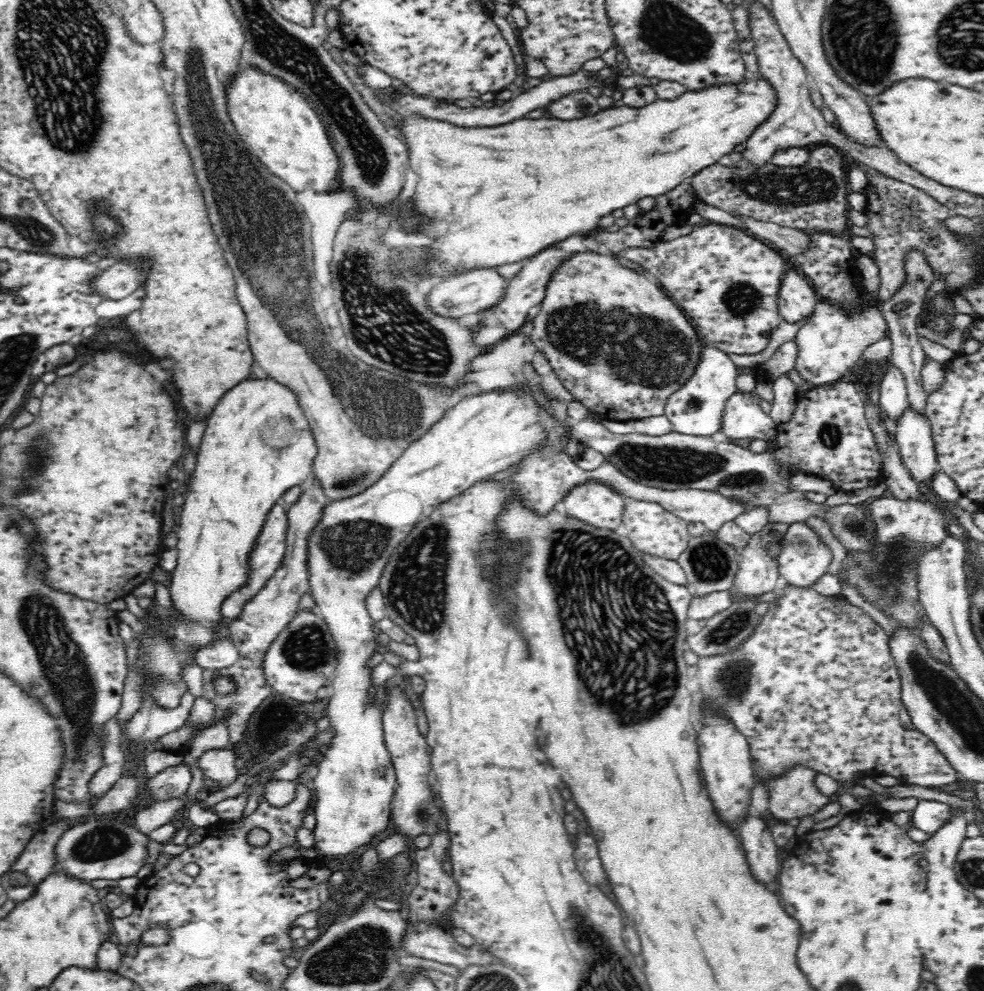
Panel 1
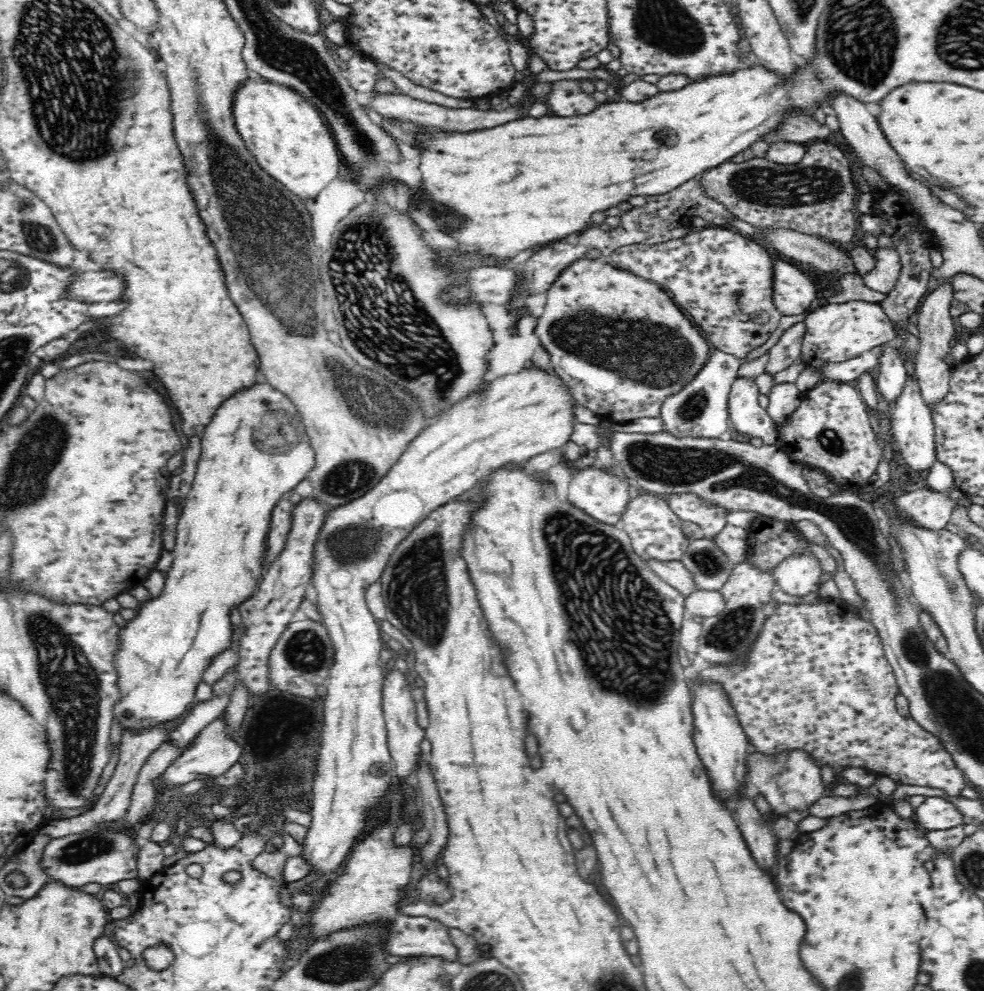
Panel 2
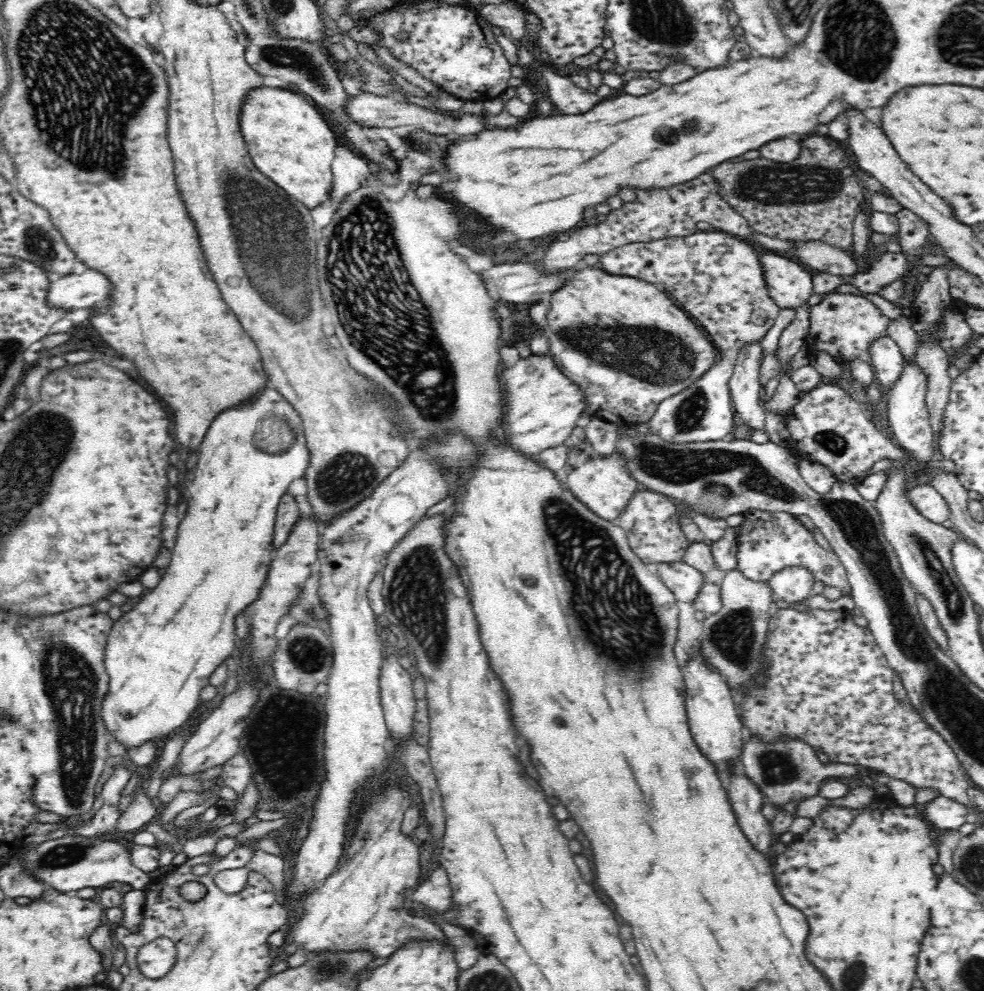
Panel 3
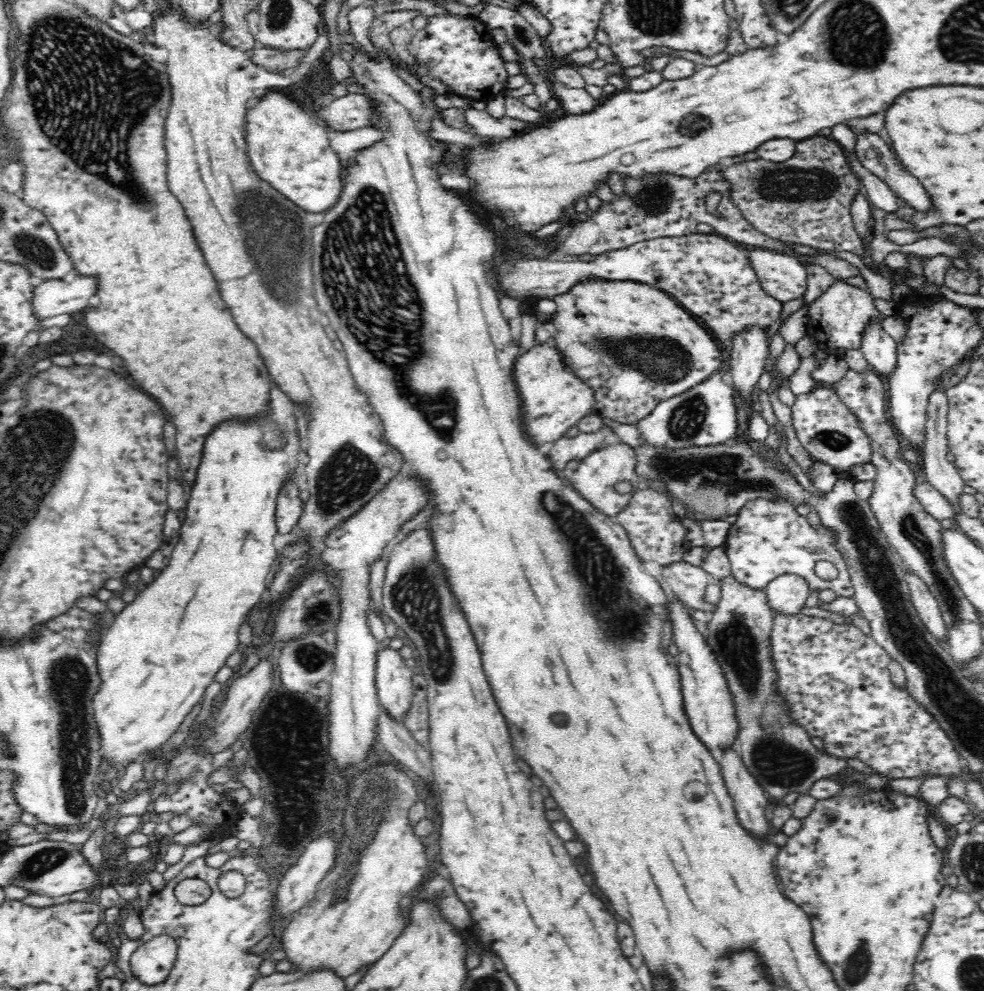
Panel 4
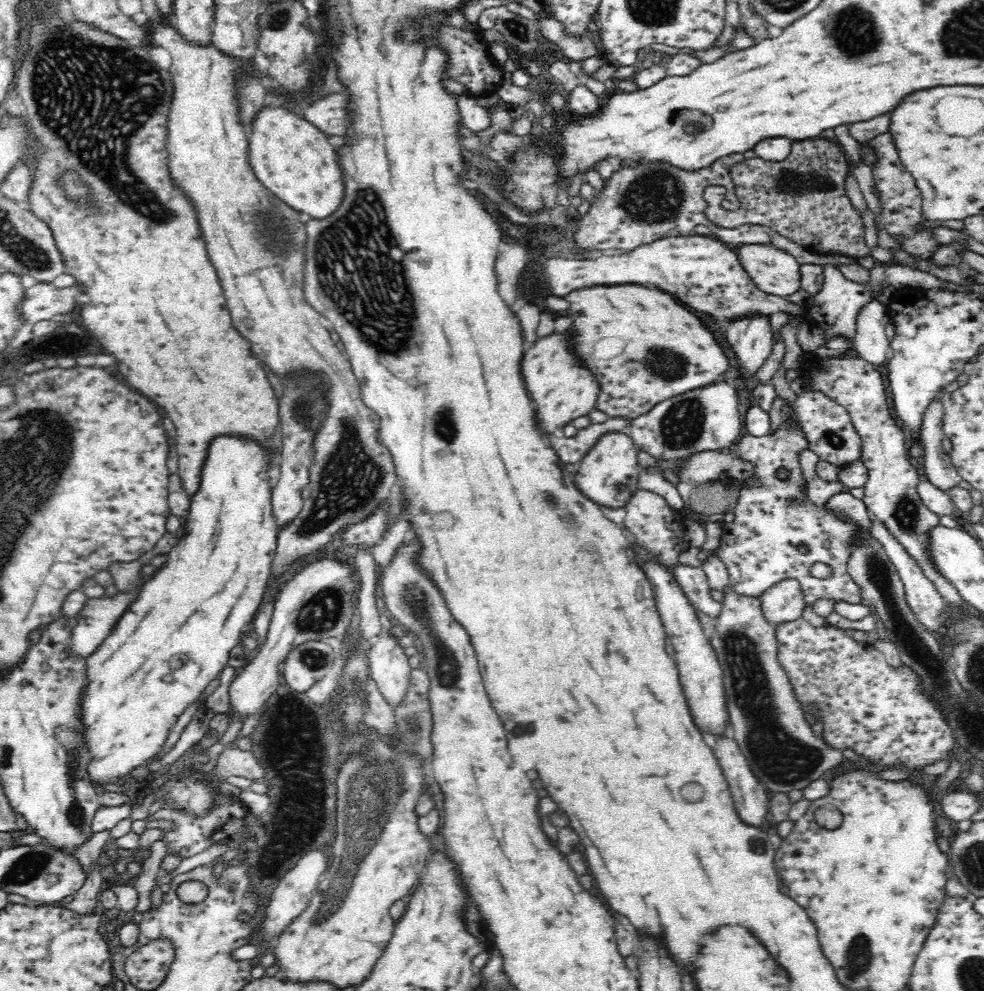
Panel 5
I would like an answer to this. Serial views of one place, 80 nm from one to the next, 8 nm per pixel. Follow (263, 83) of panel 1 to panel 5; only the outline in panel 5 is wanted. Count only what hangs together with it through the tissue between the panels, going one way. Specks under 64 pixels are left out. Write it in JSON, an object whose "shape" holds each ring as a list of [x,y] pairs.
{"shape":[[[268,104],[257,114],[253,127],[248,132],[249,163],[260,182],[276,198],[285,202],[298,213],[306,212],[314,220],[324,220],[338,210],[344,200],[345,184],[341,168],[337,163],[337,153],[328,142],[328,135],[320,132],[312,123],[298,116],[283,105]]]}

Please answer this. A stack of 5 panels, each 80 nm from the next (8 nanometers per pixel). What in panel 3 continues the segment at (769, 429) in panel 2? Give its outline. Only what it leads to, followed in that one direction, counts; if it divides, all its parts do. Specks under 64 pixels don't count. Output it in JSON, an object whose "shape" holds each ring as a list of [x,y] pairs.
{"shape":[[[755,340],[742,345],[737,353],[734,374],[729,380],[734,410],[748,428],[766,429],[764,427],[766,412],[760,406],[758,397],[764,350],[760,346],[760,341]]]}

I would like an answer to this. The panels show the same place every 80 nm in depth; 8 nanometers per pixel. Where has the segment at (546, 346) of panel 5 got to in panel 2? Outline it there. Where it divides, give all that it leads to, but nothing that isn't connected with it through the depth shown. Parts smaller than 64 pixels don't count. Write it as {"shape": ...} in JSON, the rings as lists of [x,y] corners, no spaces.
{"shape":[[[533,362],[530,368],[524,366],[514,374],[498,376],[482,394],[474,394],[474,402],[472,397],[466,402],[468,404],[462,404],[462,408],[456,404],[440,420],[431,423],[430,428],[423,428],[416,440],[409,444],[410,450],[402,454],[401,459],[370,492],[346,506],[332,508],[327,512],[318,532],[314,546],[316,570],[313,570],[312,582],[317,593],[317,608],[322,614],[322,624],[332,641],[334,662],[327,676],[327,694],[323,699],[322,744],[318,748],[318,770],[310,812],[312,820],[300,852],[300,858],[306,862],[312,876],[326,876],[334,872],[342,860],[346,860],[346,855],[354,846],[354,837],[362,834],[365,825],[362,821],[382,802],[390,787],[391,777],[394,777],[395,764],[389,752],[382,706],[385,671],[380,662],[380,652],[385,644],[380,638],[383,634],[380,622],[368,608],[366,589],[380,580],[389,556],[400,540],[404,540],[432,512],[452,501],[452,498],[462,495],[478,480],[483,480],[492,469],[508,461],[524,463],[544,451],[564,448],[576,423],[576,399],[570,387],[553,371],[552,365],[545,370]]]}

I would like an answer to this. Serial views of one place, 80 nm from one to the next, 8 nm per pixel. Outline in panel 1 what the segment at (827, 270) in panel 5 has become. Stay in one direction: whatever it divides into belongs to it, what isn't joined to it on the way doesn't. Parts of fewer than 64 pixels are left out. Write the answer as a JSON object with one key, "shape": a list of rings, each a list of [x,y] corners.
{"shape":[[[819,301],[814,312],[808,316],[807,323],[795,336],[798,343],[795,369],[802,379],[812,381],[814,386],[841,380],[842,374],[854,366],[868,346],[888,336],[888,323],[877,303],[868,301],[866,306],[862,304],[849,310]]]}

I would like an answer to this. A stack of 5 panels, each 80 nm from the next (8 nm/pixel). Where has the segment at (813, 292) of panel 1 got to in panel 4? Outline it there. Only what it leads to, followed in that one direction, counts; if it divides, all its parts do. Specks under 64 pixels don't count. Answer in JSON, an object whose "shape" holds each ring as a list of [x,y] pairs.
{"shape":[[[752,248],[747,254],[748,263],[766,294],[783,303],[804,297],[806,268],[796,258],[764,248]]]}

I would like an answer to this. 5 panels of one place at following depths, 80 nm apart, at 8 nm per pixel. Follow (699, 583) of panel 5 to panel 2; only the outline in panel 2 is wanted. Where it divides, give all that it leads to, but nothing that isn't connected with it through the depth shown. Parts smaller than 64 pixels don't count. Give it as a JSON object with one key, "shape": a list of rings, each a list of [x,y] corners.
{"shape":[[[648,560],[646,564],[664,582],[673,586],[684,598],[696,591],[696,581],[692,571],[689,571],[682,561],[672,560],[662,562],[660,560]]]}

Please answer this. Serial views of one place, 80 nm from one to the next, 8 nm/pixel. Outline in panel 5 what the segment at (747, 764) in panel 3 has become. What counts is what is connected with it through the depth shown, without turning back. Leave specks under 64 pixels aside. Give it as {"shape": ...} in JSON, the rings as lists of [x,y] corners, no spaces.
{"shape":[[[729,586],[723,591],[722,612],[712,622],[715,632],[709,642],[713,646],[717,661],[722,669],[725,709],[727,711],[730,733],[737,741],[741,752],[749,761],[753,774],[770,792],[790,792],[805,789],[814,780],[822,779],[826,770],[835,768],[843,760],[843,752],[834,748],[825,738],[816,736],[812,725],[807,720],[807,712],[790,683],[789,672],[786,671],[778,656],[776,627],[768,624],[762,616],[761,599],[753,596],[735,595]]]}

